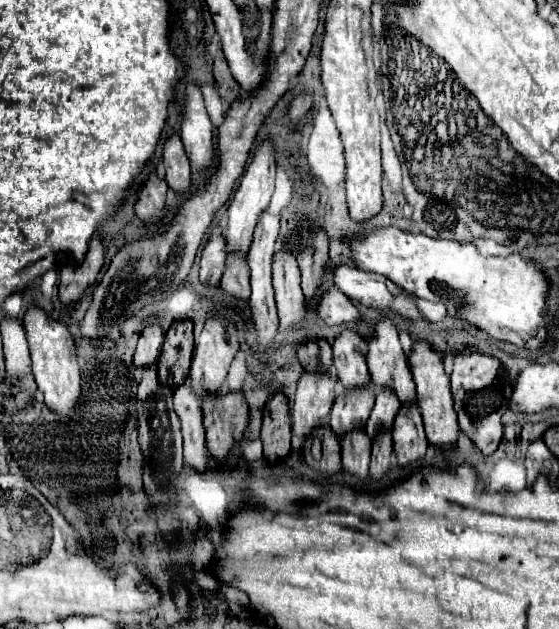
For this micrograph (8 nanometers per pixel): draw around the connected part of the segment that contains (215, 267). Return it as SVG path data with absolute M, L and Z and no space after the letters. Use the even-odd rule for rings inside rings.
M218 226L214 228L208 246L202 250L200 282L212 288L220 286L224 268L226 268L226 242L224 242L224 230Z

